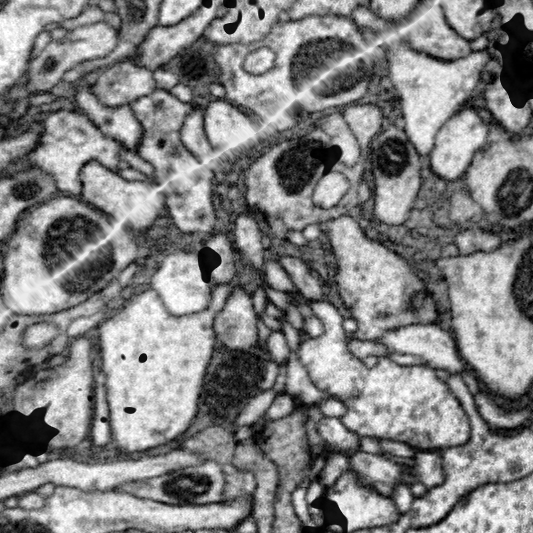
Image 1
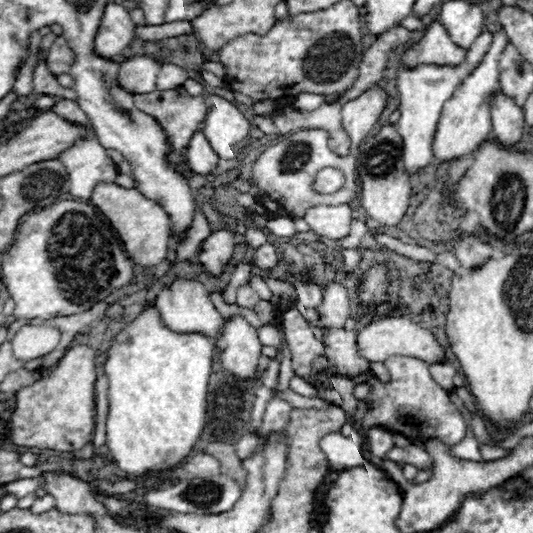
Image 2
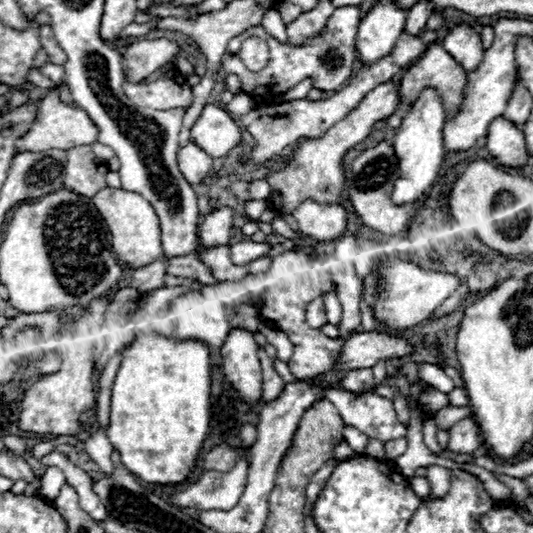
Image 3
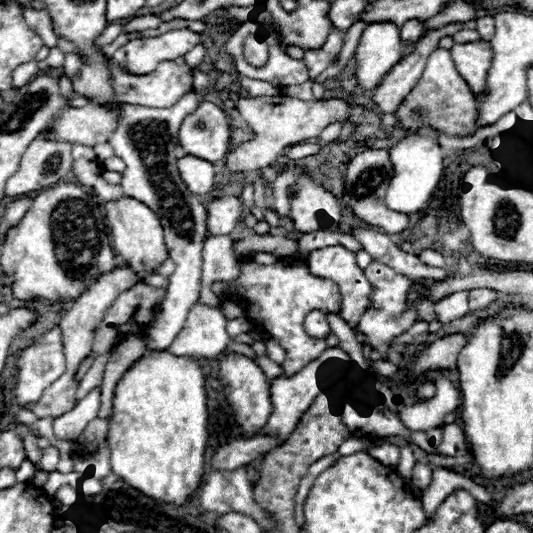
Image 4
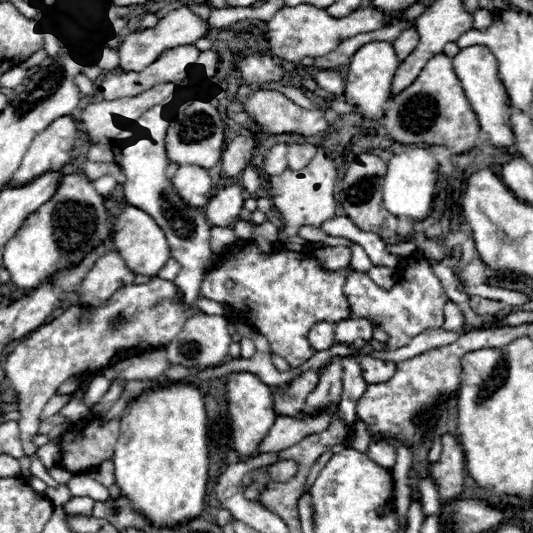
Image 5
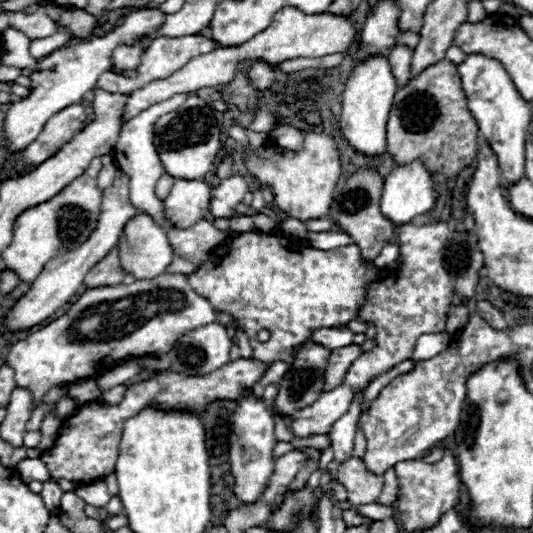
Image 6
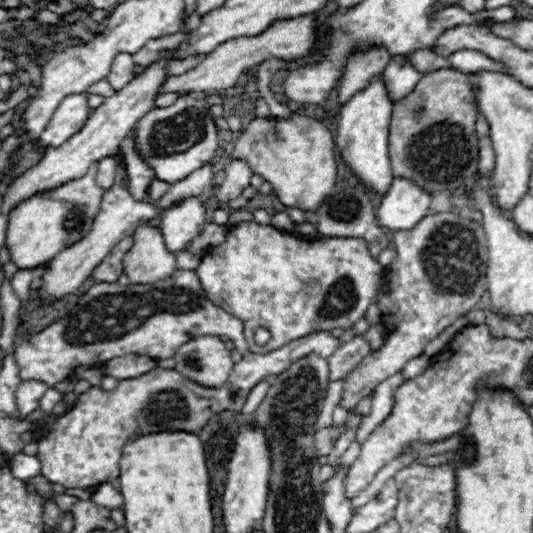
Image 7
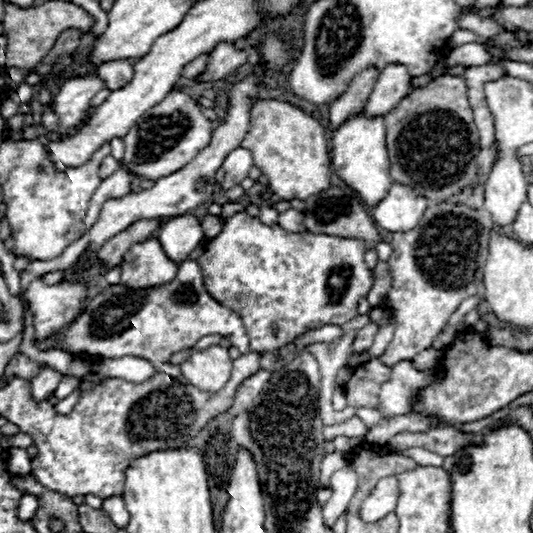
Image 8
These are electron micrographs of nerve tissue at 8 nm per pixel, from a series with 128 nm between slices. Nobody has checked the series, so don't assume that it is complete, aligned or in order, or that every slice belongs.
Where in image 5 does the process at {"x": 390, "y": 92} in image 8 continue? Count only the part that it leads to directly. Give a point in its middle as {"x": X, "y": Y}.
{"x": 405, "y": 44}

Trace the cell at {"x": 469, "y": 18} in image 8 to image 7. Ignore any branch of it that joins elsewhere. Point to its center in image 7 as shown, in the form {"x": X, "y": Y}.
{"x": 529, "y": 35}

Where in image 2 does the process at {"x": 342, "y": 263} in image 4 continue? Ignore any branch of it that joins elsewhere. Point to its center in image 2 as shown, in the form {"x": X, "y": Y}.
{"x": 337, "y": 308}

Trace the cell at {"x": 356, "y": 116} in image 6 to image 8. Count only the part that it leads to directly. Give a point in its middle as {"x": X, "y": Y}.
{"x": 360, "y": 157}

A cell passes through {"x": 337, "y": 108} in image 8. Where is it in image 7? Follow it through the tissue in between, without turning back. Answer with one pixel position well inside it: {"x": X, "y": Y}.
{"x": 361, "y": 69}

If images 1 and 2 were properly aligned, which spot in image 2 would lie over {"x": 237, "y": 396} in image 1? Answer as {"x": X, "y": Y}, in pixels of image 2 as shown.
{"x": 236, "y": 404}

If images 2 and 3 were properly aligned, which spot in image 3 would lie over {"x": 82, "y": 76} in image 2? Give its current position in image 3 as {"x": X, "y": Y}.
{"x": 77, "y": 71}

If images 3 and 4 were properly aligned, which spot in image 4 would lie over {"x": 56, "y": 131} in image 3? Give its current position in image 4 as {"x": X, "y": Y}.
{"x": 59, "y": 130}

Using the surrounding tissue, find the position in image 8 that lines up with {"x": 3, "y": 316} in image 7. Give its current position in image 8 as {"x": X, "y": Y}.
{"x": 5, "y": 320}

